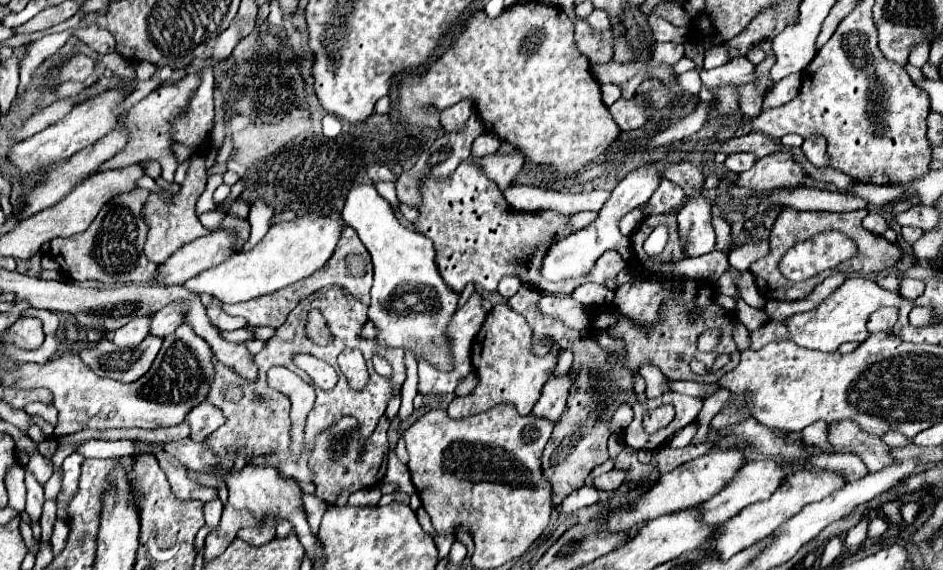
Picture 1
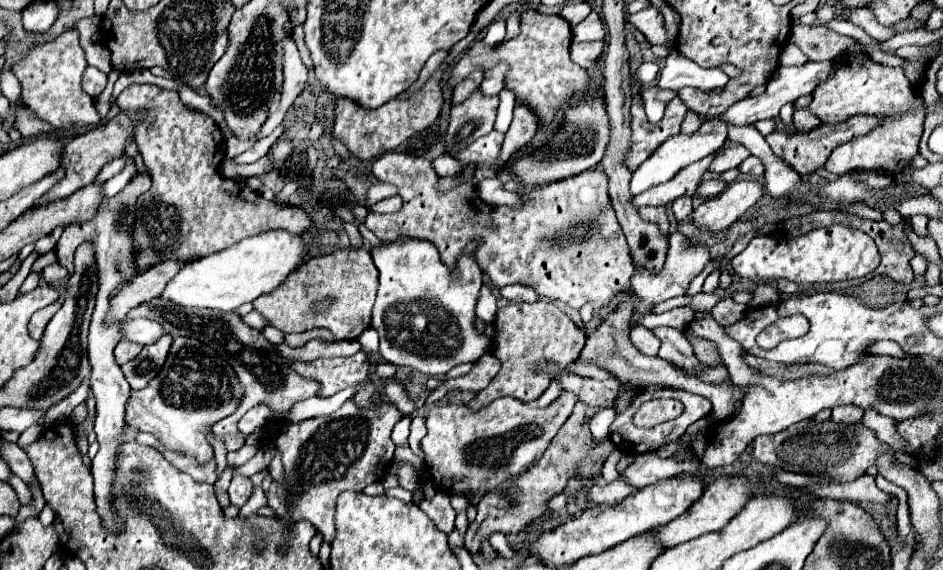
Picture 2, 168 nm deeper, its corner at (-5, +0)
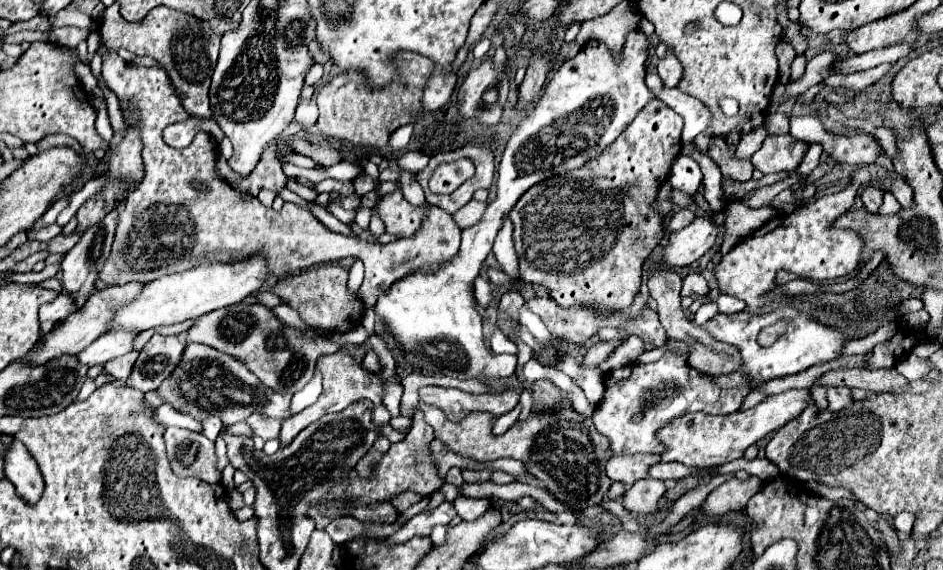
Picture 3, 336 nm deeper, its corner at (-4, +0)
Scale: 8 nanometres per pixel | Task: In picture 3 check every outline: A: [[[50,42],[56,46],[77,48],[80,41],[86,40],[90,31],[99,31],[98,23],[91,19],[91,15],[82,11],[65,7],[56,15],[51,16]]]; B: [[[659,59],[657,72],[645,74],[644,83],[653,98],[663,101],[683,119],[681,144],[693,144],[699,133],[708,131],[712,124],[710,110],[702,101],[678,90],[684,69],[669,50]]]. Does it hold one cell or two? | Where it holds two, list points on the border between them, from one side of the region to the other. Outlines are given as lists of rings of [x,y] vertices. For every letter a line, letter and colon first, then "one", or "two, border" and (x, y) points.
A: two, border (53, 28), (75, 25), (80, 28), (86, 28), (89, 31)
B: two, border (657, 71), (658, 76), (666, 87), (677, 88)

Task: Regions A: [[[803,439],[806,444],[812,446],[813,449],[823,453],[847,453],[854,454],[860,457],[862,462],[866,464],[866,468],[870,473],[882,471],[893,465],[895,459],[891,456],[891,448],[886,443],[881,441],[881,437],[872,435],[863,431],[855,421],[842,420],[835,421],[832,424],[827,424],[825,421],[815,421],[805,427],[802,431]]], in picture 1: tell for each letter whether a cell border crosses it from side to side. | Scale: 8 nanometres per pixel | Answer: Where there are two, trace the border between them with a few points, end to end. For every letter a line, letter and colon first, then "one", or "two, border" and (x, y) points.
A: two, border (829, 424), (827, 426), (827, 441), (837, 451)

